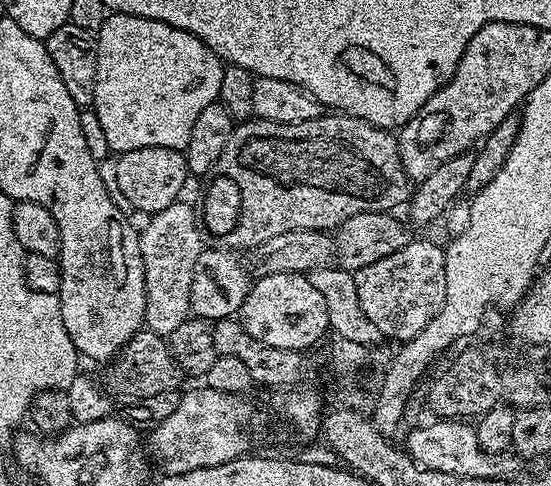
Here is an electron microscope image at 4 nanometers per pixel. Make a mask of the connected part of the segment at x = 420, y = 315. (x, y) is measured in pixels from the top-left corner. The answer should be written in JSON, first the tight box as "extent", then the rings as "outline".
{"extent":[355,240,445,344],"outline":[[[412,240],[401,252],[393,252],[393,256],[385,256],[385,260],[358,270],[355,280],[361,311],[370,323],[374,323],[384,339],[392,338],[395,344],[408,342],[445,304],[444,247],[435,242]]]}

